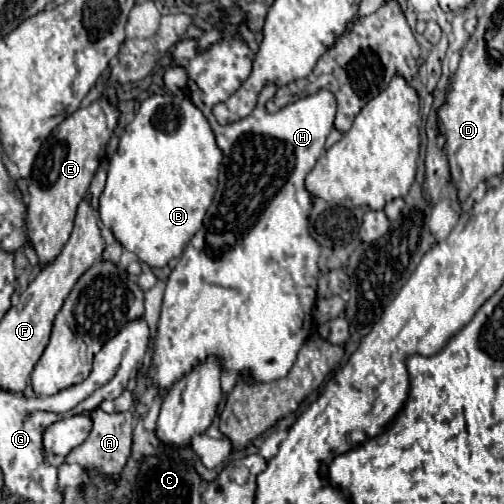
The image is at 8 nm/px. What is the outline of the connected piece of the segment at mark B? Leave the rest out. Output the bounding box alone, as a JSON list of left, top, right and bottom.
[99,94,221,268]

